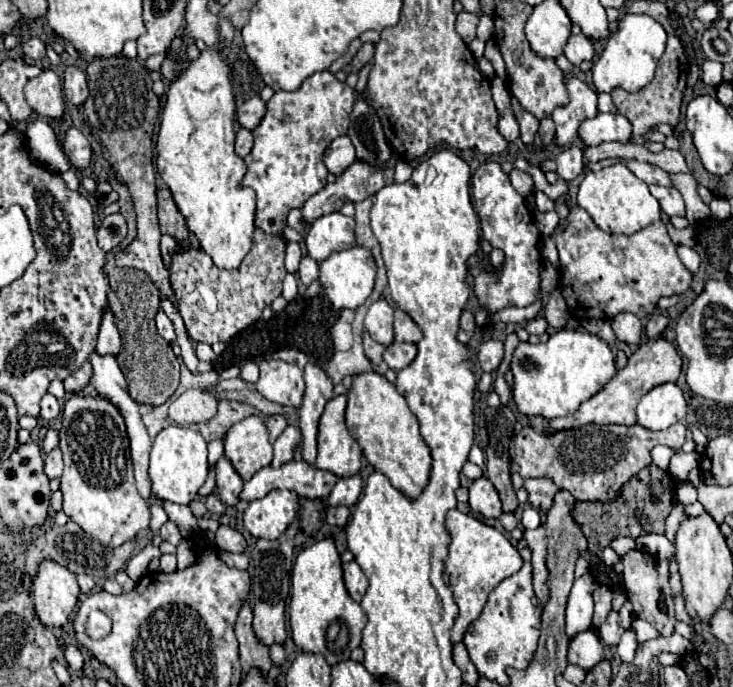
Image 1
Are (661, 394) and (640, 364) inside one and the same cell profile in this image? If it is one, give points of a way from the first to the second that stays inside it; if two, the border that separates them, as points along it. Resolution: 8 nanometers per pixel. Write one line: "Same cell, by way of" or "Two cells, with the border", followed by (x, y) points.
Two cells, with the border (637, 424), (636, 409), (640, 399), (650, 389), (656, 387), (656, 385), (676, 382)

